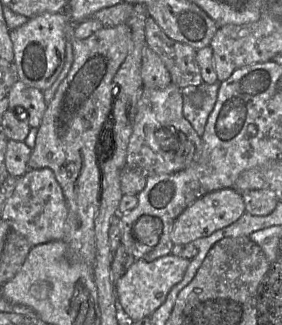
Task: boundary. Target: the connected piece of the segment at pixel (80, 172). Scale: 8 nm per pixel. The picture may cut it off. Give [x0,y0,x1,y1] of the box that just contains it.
[28,23,132,267]

